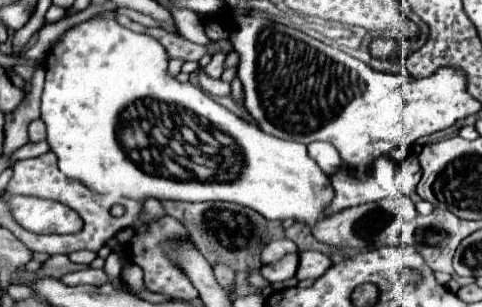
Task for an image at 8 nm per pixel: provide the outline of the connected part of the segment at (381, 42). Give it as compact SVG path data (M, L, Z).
M374 38L370 42L370 54L378 60L396 60L398 56L398 50L396 50L396 44L392 40L386 40L386 38Z

